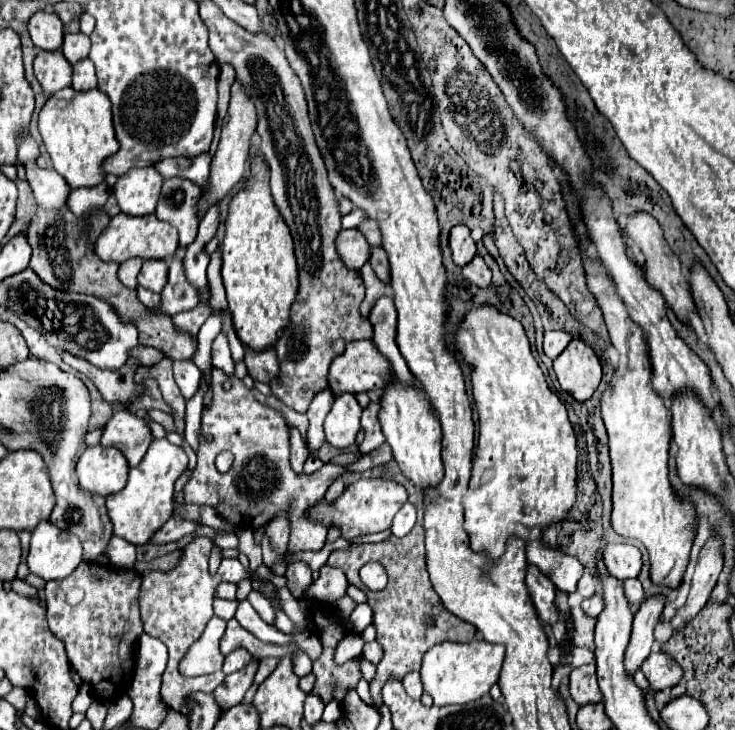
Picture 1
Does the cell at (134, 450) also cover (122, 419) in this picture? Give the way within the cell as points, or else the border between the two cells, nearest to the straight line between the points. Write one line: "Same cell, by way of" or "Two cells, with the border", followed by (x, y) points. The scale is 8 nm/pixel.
Same cell, by way of (129, 437)

